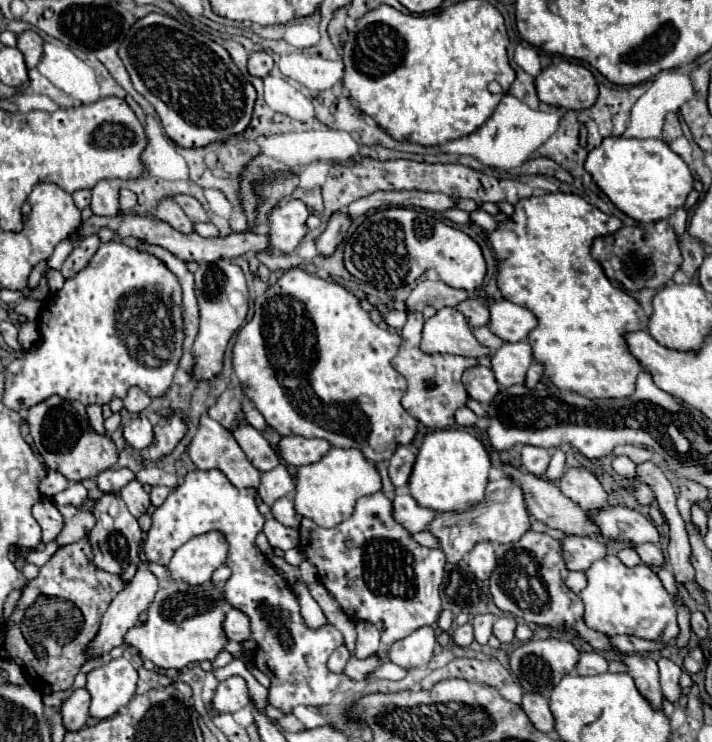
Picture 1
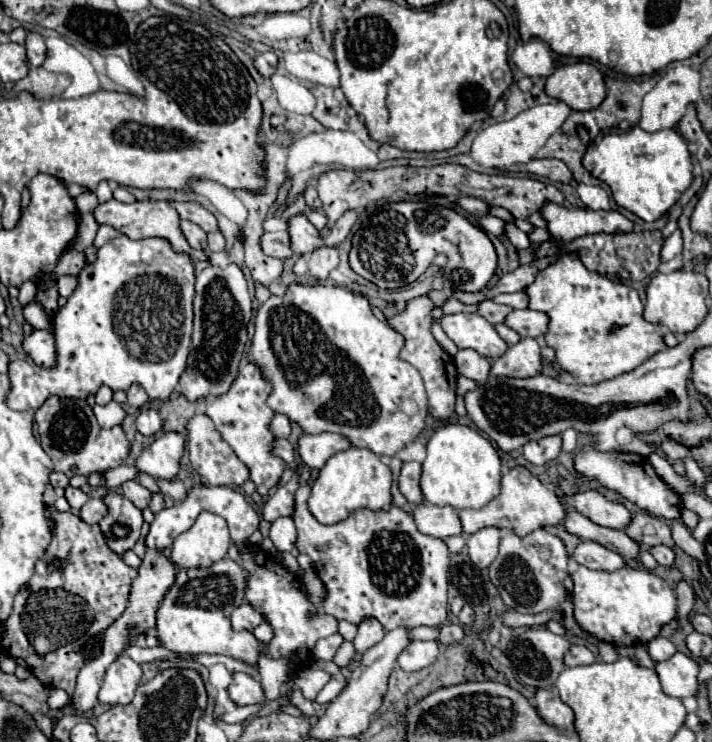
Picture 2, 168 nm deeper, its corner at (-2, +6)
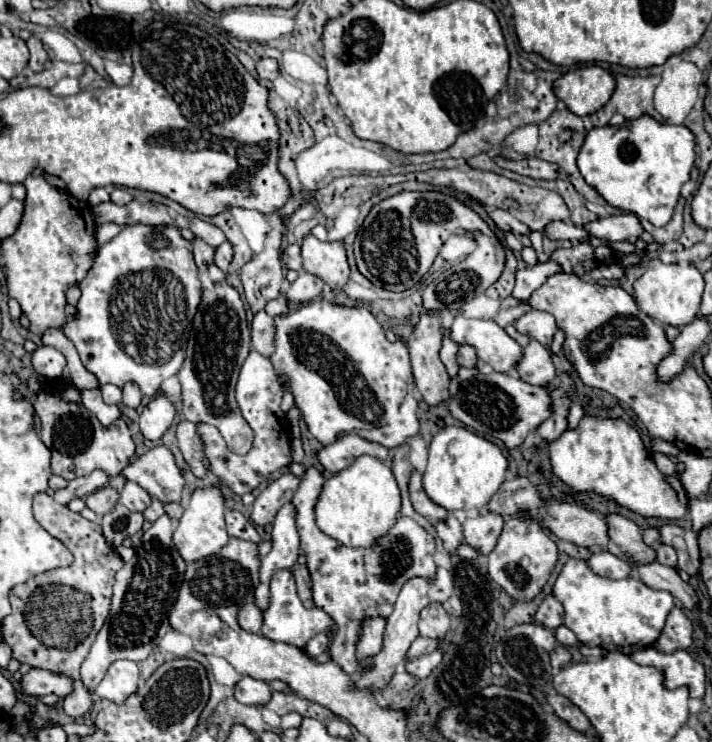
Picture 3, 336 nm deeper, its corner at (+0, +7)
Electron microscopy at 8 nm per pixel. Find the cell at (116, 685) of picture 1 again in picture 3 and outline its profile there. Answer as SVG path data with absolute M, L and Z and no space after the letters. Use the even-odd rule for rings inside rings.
M115 661L103 681L97 685L95 693L101 699L109 699L113 703L123 703L133 691L137 691L139 681L139 665L135 661Z

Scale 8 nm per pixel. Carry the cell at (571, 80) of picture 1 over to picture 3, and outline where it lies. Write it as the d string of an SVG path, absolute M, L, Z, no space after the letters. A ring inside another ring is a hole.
M599 65L579 67L565 73L553 83L553 93L575 115L591 115L599 111L611 97L615 79Z

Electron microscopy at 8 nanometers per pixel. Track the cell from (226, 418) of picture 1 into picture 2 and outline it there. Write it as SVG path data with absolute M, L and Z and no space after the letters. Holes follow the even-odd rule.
M245 360L239 368L239 376L233 382L231 390L219 398L207 400L205 414L213 420L215 428L221 432L223 440L233 448L237 458L247 466L249 480L255 484L261 496L267 496L273 486L277 486L287 464L277 456L271 456L271 440L275 440L269 424L275 412L267 406L267 396L271 392L269 380L263 376L259 366L251 360Z

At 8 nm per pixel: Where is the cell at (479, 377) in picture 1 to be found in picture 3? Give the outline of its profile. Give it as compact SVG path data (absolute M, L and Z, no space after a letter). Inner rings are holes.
M461 345L461 347L459 347L459 353L457 353L457 363L459 363L461 367L473 369L473 367L477 365L477 353L473 351L473 347Z

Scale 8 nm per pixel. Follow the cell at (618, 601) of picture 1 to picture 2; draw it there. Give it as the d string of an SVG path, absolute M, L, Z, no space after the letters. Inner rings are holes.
M579 566L573 574L573 604L575 604L575 620L587 634L595 636L601 642L617 644L617 646L633 646L633 644L647 644L651 642L663 628L675 618L677 600L673 590L655 574L645 568L621 568L617 572L597 572L585 566Z

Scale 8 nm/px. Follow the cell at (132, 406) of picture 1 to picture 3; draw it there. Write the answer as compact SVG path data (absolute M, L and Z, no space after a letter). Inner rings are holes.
M127 383L125 387L123 387L123 403L127 405L127 407L139 407L139 403L141 403L141 399L143 399L143 395L141 395L141 391L139 391L139 387L135 385L135 383Z

